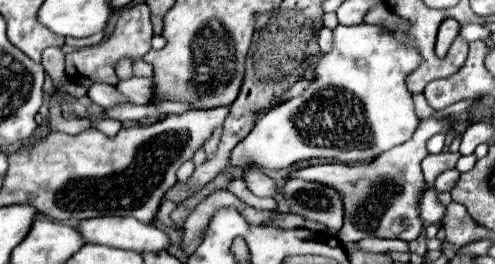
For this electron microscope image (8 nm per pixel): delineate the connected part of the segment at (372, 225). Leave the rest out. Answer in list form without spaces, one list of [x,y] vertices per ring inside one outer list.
[[[446,116],[446,118],[440,118],[440,120],[438,118],[426,118],[426,120],[420,122],[418,130],[414,132],[414,136],[406,144],[400,144],[400,146],[384,152],[376,160],[370,160],[370,162],[364,162],[364,164],[340,164],[340,162],[336,162],[336,164],[308,166],[308,168],[302,168],[302,170],[294,172],[290,178],[302,178],[302,180],[322,182],[326,186],[336,188],[342,194],[344,208],[346,208],[344,228],[338,234],[338,238],[340,238],[342,244],[356,242],[356,240],[362,240],[362,238],[370,238],[370,236],[378,236],[378,238],[400,238],[400,240],[406,240],[406,242],[412,242],[412,240],[416,240],[420,236],[420,232],[424,228],[424,224],[420,220],[420,214],[418,214],[418,198],[422,194],[422,188],[426,186],[424,184],[424,176],[422,176],[422,168],[420,168],[422,158],[428,156],[426,142],[434,134],[448,132],[448,130],[452,130],[452,116]]]

